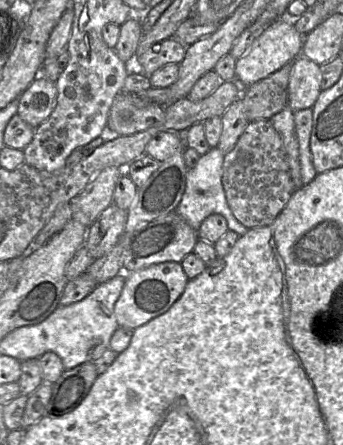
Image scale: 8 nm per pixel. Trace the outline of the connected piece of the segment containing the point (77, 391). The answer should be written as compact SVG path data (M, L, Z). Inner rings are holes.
M92 361L64 369L52 383L51 397L45 415L60 417L74 411L83 401L98 376Z

